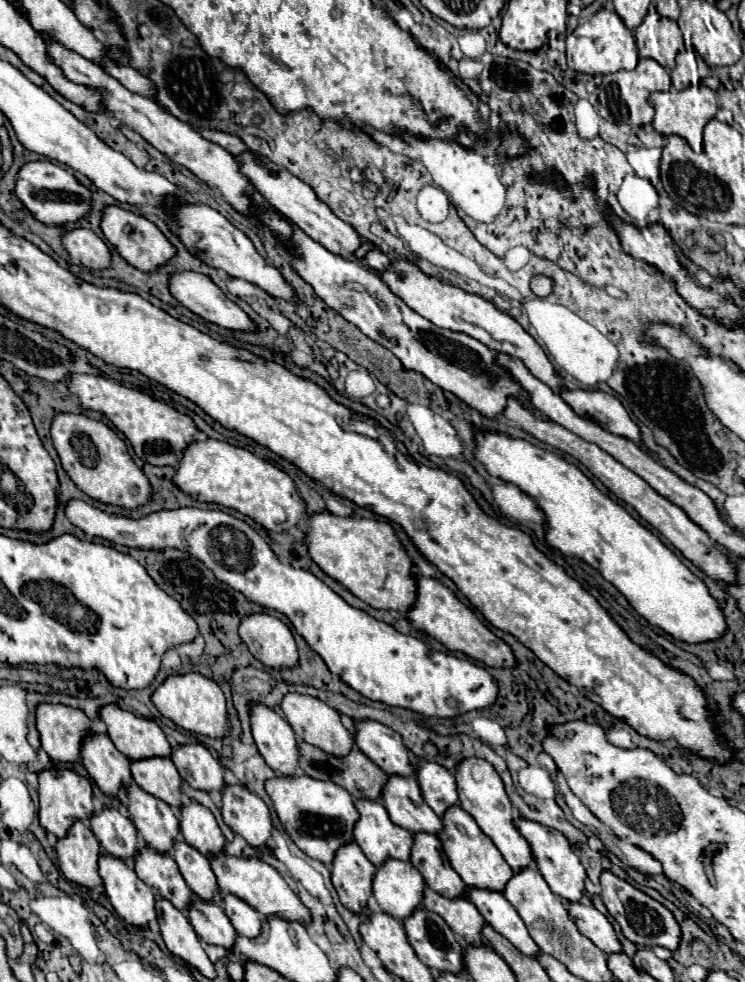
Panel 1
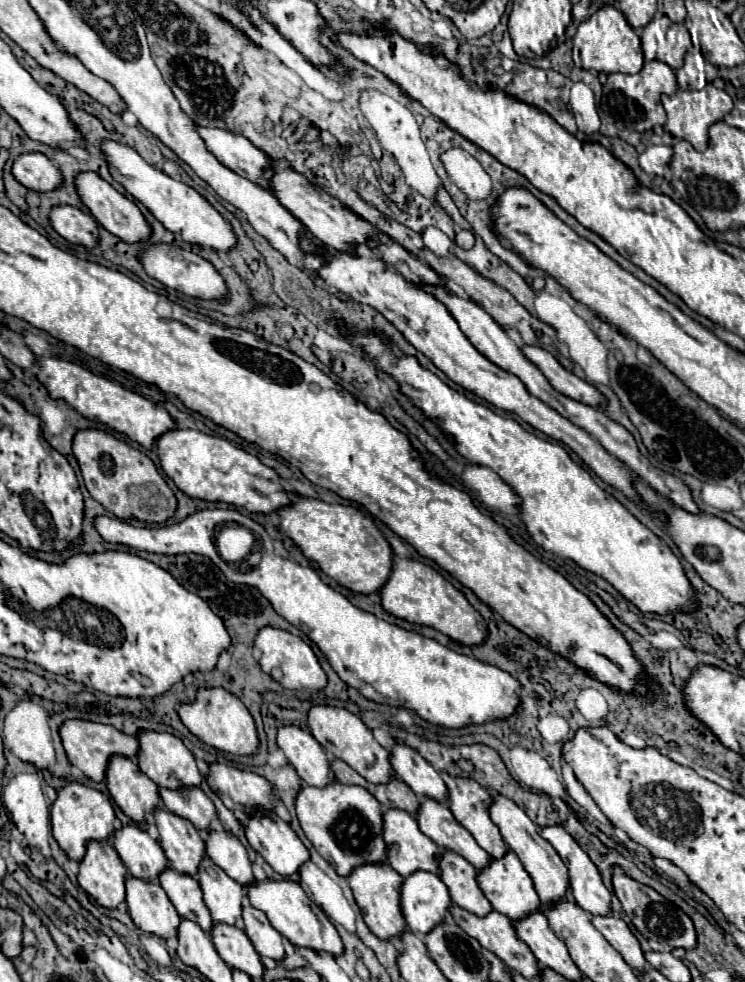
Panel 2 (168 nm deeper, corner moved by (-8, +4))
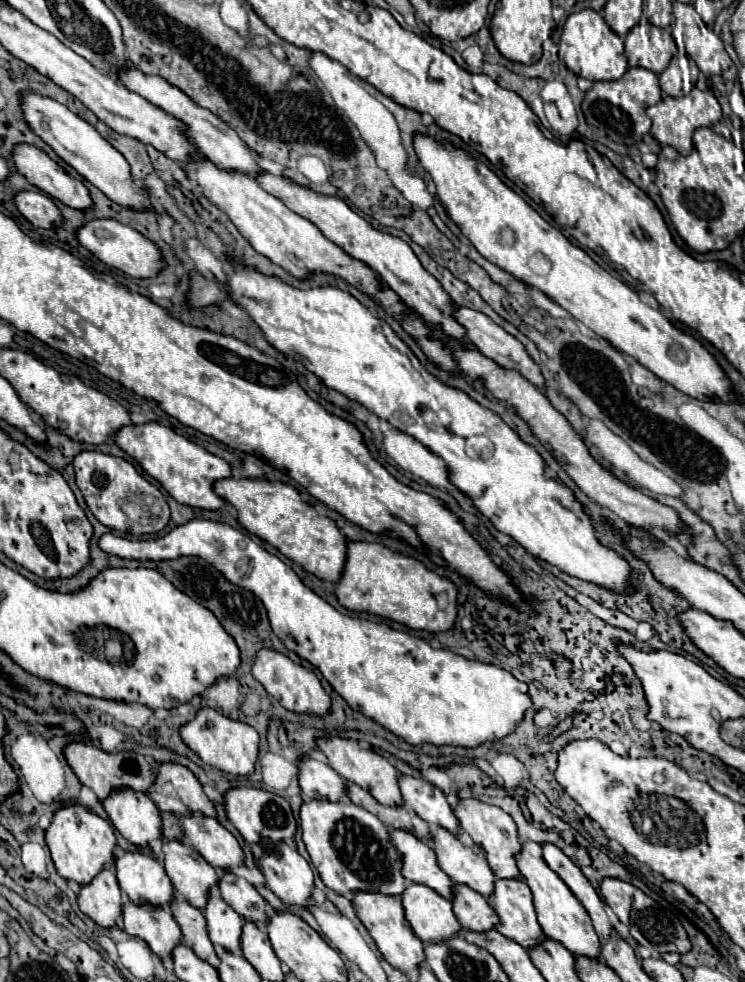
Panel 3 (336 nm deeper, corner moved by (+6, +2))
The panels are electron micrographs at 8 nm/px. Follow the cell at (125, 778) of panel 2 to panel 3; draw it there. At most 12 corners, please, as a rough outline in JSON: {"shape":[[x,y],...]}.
{"shape":[[116,789],[102,805],[128,843],[162,837],[146,795]]}

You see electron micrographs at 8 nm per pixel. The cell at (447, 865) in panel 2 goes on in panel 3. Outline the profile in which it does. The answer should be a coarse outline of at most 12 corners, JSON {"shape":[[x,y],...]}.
{"shape":[[454,885],[454,913],[464,929],[496,929],[498,915],[480,893]]}

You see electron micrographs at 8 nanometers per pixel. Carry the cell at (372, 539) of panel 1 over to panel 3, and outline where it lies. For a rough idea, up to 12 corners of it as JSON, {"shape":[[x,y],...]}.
{"shape":[[226,477],[212,489],[246,531],[338,581],[348,539],[292,485]]}

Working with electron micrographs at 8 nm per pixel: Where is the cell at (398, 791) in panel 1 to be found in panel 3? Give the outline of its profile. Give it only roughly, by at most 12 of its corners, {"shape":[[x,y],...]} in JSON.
{"shape":[[442,827],[430,833],[454,883],[490,897],[498,877],[480,851]]}

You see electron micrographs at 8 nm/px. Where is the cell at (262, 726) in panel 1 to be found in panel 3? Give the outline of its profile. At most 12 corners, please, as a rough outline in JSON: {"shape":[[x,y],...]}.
{"shape":[[298,763],[300,789],[310,799],[342,801],[346,781],[326,763]]}

